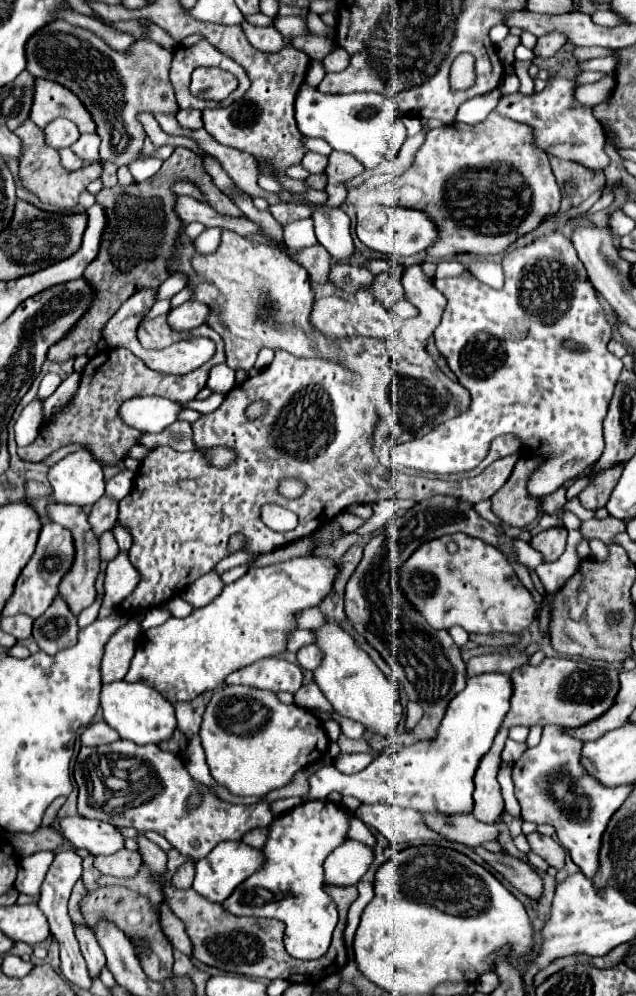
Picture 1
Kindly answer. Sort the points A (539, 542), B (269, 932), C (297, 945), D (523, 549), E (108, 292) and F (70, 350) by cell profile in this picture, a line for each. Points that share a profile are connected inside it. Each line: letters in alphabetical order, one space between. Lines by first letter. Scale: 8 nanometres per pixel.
A
B
C
D
E F

